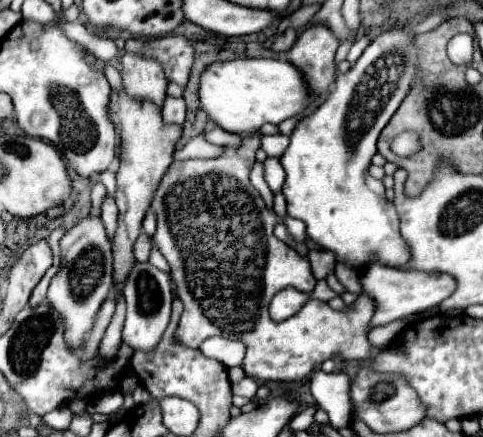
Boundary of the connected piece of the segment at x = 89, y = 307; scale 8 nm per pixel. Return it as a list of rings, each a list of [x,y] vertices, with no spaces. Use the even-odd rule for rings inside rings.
[[[82,219],[72,227],[60,241],[62,247],[62,265],[54,275],[46,301],[64,317],[66,321],[66,341],[70,347],[80,347],[86,339],[86,333],[92,329],[94,317],[104,303],[112,287],[112,249],[100,219]]]

